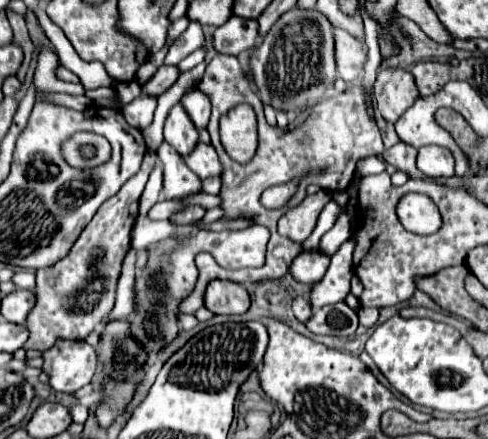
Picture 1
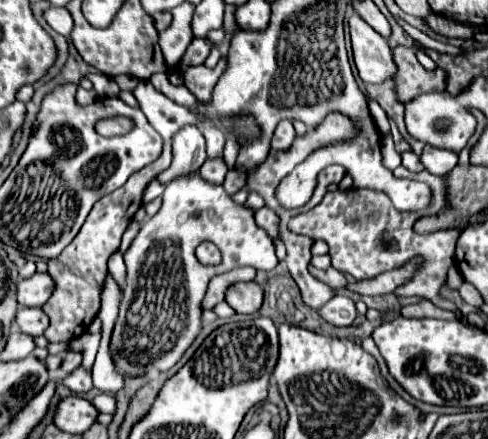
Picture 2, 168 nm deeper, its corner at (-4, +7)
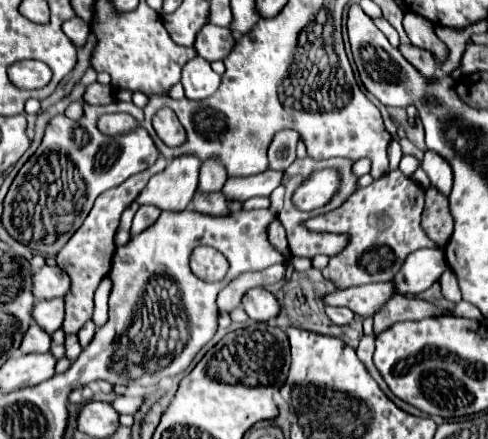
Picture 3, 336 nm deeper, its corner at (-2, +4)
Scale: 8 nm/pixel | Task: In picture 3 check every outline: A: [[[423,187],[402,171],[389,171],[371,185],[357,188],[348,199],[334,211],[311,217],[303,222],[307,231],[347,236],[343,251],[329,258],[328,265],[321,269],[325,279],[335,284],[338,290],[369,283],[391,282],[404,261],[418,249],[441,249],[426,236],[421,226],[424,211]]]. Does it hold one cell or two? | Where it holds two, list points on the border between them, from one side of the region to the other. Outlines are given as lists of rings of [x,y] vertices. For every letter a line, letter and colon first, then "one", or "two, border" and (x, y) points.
A: one

